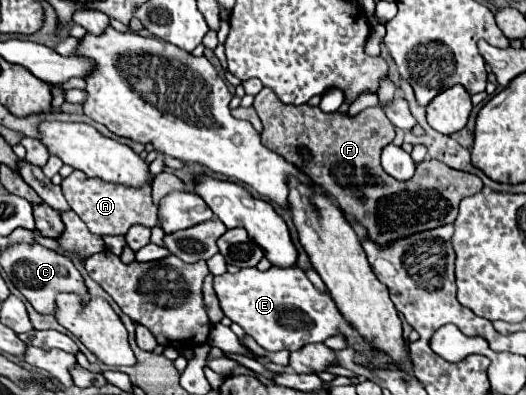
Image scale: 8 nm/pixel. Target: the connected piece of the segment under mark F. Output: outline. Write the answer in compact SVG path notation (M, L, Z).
M263 88L255 96L253 106L263 122L261 142L287 158L305 172L313 184L333 196L341 212L359 220L375 244L379 242L381 246L387 246L401 240L401 236L453 224L459 212L459 202L483 188L483 182L475 174L453 170L439 160L425 160L417 164L417 172L409 182L397 182L385 174L379 164L379 156L385 144L393 142L395 130L379 106L367 108L355 118L349 118L339 112L325 114L321 108L313 108L309 104L283 104L271 88Z

